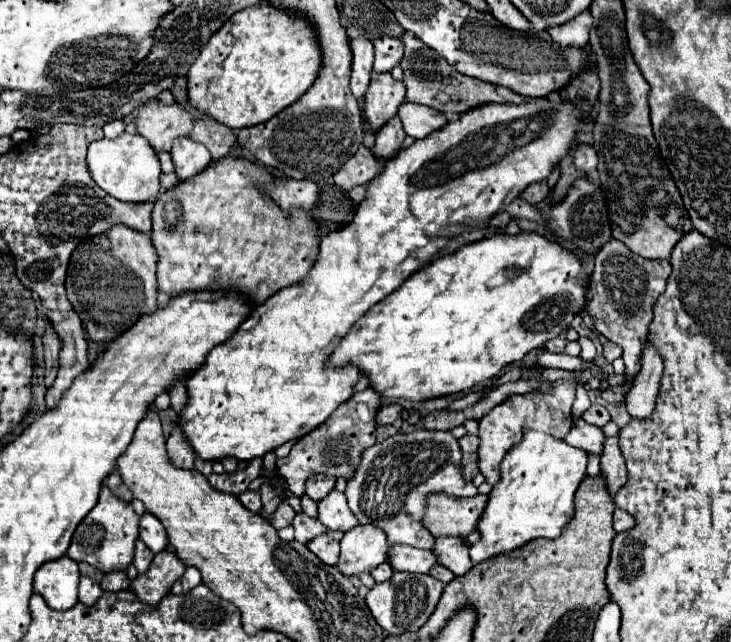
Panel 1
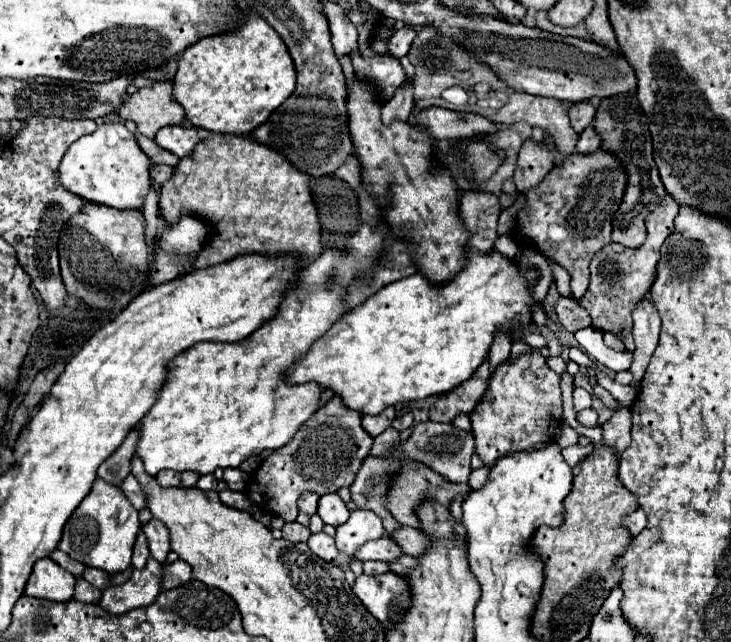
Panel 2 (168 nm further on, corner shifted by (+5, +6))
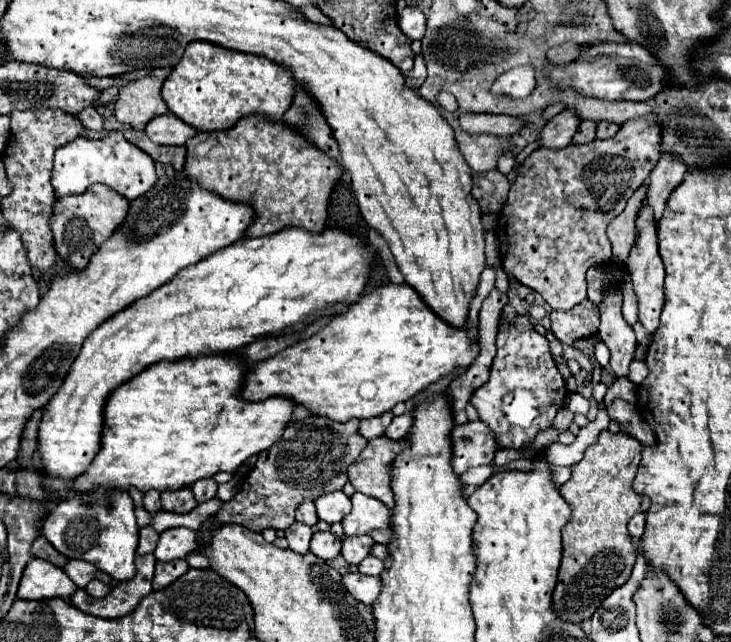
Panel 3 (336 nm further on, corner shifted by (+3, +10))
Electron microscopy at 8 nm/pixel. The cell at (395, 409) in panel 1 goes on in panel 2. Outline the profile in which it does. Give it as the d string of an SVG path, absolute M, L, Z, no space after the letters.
M387 408L387 410L383 410L379 416L363 416L361 418L361 424L363 424L363 428L365 428L365 432L369 432L369 436L379 436L385 428L389 428L391 426L391 420L395 418L395 408Z

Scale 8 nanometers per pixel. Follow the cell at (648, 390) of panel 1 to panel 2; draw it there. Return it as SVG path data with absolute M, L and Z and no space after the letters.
M645 294L645 300L641 300L641 304L637 304L637 308L633 310L633 338L637 346L633 352L635 360L629 368L633 372L633 382L631 382L633 388L639 388L639 382L649 366L649 360L659 340L659 330L661 330L659 312L657 308L653 308L649 294Z

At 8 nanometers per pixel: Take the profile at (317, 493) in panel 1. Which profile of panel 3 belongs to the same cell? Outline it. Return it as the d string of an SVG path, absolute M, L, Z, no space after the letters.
M305 500L303 504L299 504L295 518L297 518L299 522L307 524L307 526L315 526L315 522L319 520L319 518L317 518L317 512L315 512L315 504L313 504L311 500Z

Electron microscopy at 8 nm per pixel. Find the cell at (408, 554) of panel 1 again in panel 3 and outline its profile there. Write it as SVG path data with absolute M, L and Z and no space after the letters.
M351 536L351 538L343 538L343 558L349 564L359 564L363 558L369 556L371 546L375 544L375 540L371 536Z

